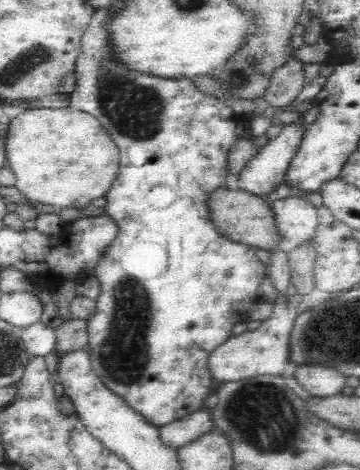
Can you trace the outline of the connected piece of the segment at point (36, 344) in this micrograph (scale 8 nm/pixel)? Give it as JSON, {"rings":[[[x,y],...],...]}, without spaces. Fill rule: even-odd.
{"rings":[[[35,321],[33,324],[21,327],[21,338],[29,355],[44,356],[57,349],[57,331],[53,326]]]}

